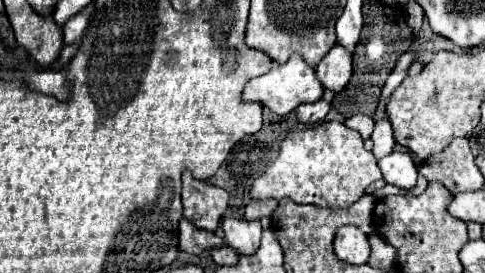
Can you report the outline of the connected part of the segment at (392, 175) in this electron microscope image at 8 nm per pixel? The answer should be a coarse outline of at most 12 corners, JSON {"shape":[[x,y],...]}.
{"shape":[[393,150],[379,160],[383,180],[401,190],[417,182],[407,152]]}

